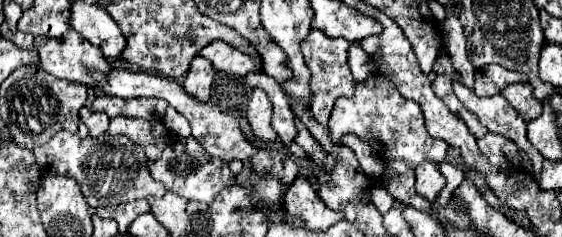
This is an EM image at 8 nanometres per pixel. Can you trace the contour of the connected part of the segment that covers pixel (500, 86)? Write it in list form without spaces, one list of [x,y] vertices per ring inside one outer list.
[[[485,65],[477,69],[475,77],[475,93],[479,97],[491,97],[505,89],[505,85],[511,83],[527,83],[525,73],[513,73],[511,69],[505,69],[501,65]]]

